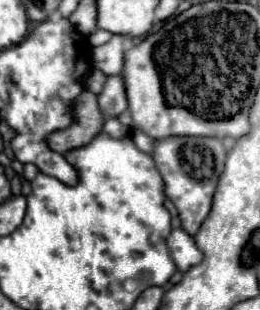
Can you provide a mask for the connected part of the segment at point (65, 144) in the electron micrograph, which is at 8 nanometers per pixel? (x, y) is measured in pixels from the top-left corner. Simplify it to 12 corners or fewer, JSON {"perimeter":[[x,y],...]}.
{"perimeter":[[83,91],[75,123],[49,135],[49,147],[67,153],[85,147],[103,129],[97,95]]}

